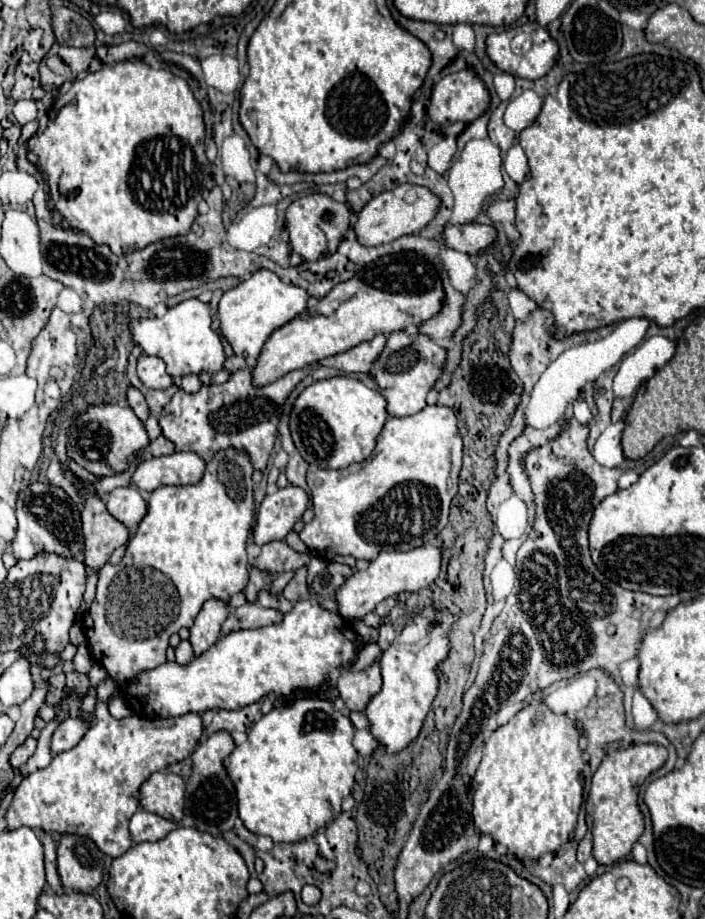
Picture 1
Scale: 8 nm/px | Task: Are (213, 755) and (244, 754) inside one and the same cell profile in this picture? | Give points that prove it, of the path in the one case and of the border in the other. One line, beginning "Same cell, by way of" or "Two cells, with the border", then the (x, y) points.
Two cells, with the border (237, 745), (232, 754), (225, 759), (225, 767), (236, 787), (239, 817)

